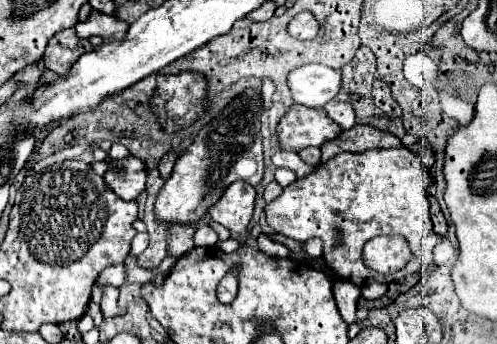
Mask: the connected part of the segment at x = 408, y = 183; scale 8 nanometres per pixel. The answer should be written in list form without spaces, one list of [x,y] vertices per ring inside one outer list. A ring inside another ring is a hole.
[[[401,146],[395,150],[367,150],[361,154],[341,152],[327,164],[317,166],[307,178],[295,180],[283,188],[281,196],[267,204],[267,222],[275,232],[307,242],[309,238],[323,240],[323,258],[335,276],[349,280],[357,286],[365,286],[371,280],[393,282],[421,268],[421,258],[415,256],[401,272],[393,276],[377,274],[363,264],[361,252],[367,240],[379,234],[399,234],[411,244],[421,240],[433,230],[429,216],[429,202],[425,192],[431,188],[431,174],[415,164],[417,156]],[[341,234],[341,244],[337,244]]]

